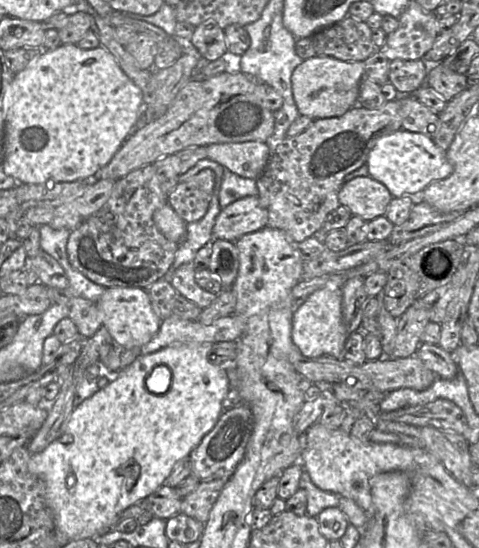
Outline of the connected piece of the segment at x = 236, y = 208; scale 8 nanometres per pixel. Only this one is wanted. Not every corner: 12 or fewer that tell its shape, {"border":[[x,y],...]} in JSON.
{"border":[[258,196],[218,214],[212,239],[236,242],[267,226]]}

